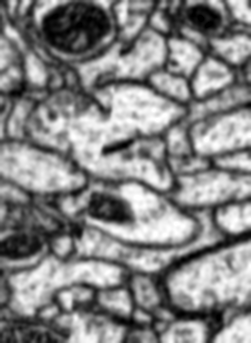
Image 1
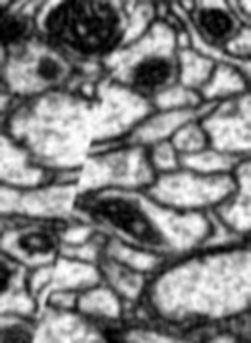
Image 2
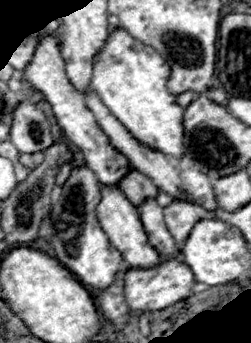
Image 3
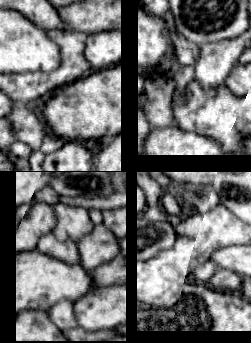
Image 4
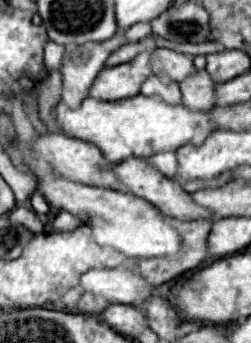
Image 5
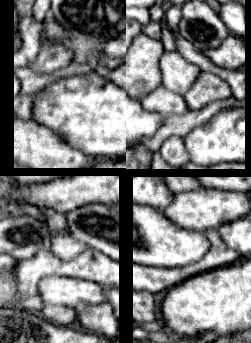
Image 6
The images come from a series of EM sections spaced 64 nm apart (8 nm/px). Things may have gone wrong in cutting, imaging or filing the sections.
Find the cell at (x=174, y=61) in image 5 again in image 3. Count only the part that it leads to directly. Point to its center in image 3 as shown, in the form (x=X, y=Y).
(x=234, y=191)

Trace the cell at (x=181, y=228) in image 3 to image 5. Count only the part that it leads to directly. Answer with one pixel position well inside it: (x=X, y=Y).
(x=165, y=163)

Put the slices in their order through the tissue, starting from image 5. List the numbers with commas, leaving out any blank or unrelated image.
5, 4, 1, 6, 2, 3

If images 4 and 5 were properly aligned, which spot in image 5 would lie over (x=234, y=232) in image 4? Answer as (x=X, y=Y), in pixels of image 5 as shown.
(x=92, y=258)

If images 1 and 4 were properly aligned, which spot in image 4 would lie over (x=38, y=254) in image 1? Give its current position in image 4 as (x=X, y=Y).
(x=172, y=241)

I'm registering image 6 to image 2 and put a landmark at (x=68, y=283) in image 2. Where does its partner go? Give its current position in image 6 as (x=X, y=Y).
(x=58, y=299)

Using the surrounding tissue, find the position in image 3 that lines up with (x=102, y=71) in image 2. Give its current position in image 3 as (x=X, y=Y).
(x=213, y=97)

